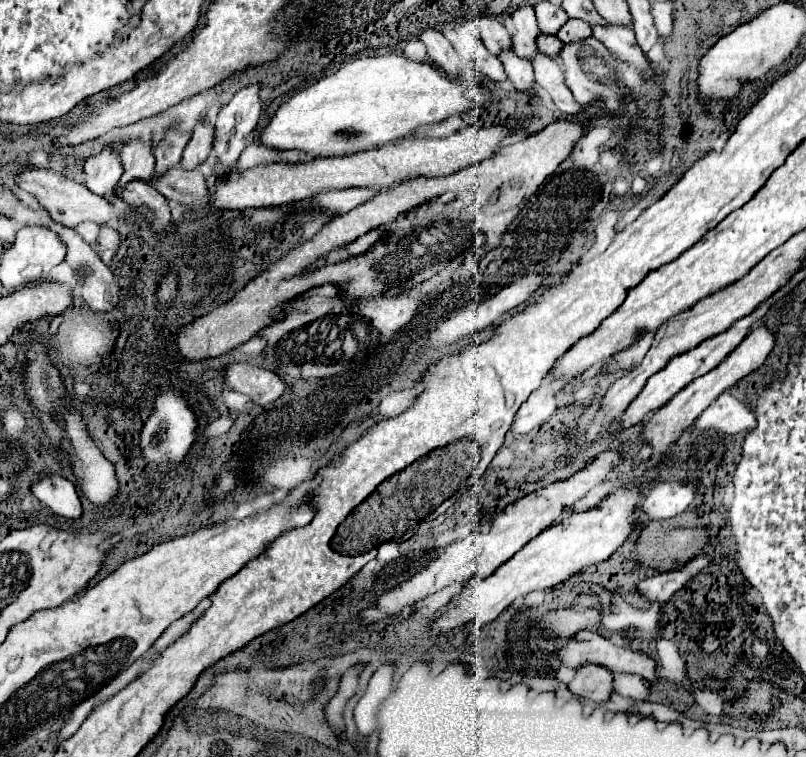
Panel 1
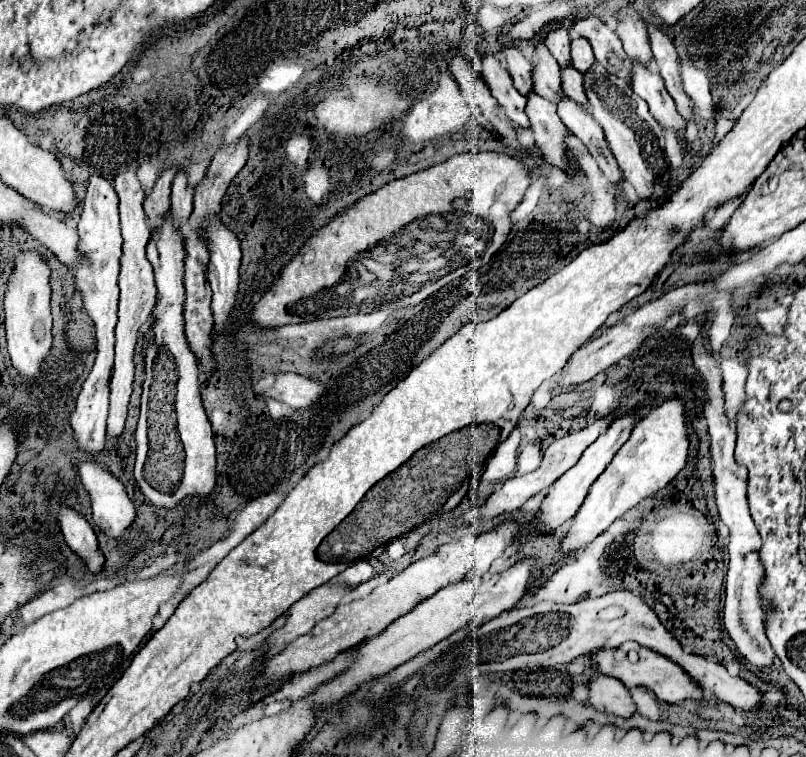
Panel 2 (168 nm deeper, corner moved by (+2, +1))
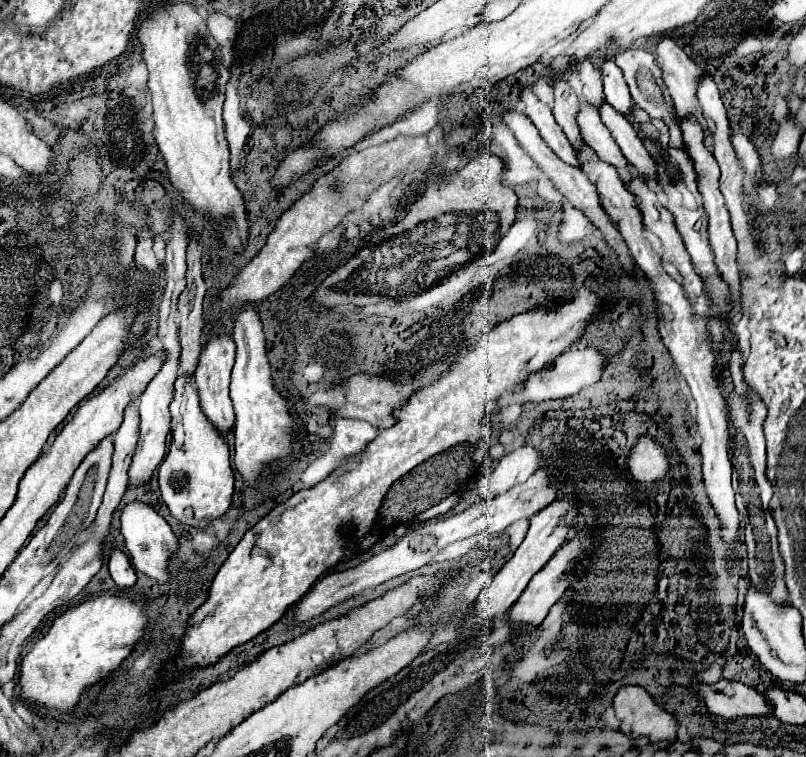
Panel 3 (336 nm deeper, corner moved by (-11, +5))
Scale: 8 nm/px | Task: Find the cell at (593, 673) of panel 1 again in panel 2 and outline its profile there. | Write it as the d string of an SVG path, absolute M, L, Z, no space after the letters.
M602 675L590 681L590 705L596 711L610 713L622 719L630 719L636 713L636 703L630 697L630 691L618 679Z

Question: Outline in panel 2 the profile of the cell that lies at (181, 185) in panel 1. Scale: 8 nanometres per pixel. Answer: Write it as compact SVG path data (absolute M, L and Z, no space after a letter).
M214 219L208 227L206 227L206 235L208 235L208 247L212 251L210 255L210 265L208 265L208 281L210 287L214 291L212 295L212 313L214 313L214 321L216 321L216 331L224 333L226 325L230 323L232 317L232 309L236 305L236 295L238 295L238 267L240 267L240 245L236 235L226 229L220 219Z

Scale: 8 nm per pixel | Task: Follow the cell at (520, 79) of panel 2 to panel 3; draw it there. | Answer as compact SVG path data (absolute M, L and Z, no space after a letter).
M553 79L551 87L553 87L553 95L555 95L555 105L553 105L555 121L561 125L567 139L573 145L579 145L581 143L581 133L579 133L579 127L575 123L579 97L563 79Z

